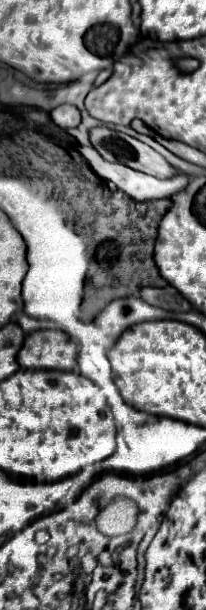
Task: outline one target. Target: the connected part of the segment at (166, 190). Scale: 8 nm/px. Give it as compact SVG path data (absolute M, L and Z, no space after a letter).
M80 146L78 150L82 158L90 164L90 168L104 178L106 182L112 182L122 190L124 194L130 194L136 200L152 200L152 198L168 198L176 190L182 190L188 184L186 174L178 174L170 180L158 180L148 174L136 172L124 164L112 164L104 160L92 146Z

